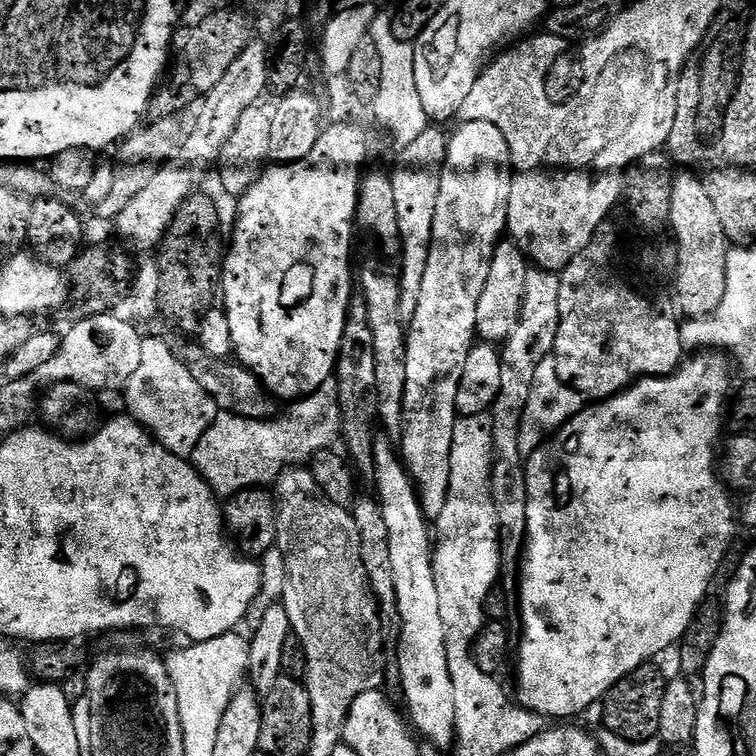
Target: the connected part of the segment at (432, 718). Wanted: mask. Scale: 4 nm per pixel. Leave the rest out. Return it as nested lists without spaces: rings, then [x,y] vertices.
[[[377,439],[374,450],[374,466],[376,467],[376,479],[374,481],[375,499],[378,501],[382,510],[382,519],[386,521],[386,531],[390,534],[390,562],[394,569],[394,590],[396,591],[396,613],[398,621],[400,620],[400,678],[404,686],[404,698],[408,702],[408,712],[406,710],[407,719],[410,721],[411,727],[417,733],[421,732],[426,739],[438,747],[444,748],[453,743],[456,733],[456,715],[454,714],[454,682],[450,682],[450,666],[446,666],[446,630],[442,626],[442,614],[438,610],[438,585],[434,583],[434,566],[432,565],[432,554],[434,551],[434,538],[428,534],[430,532],[430,524],[424,515],[424,511],[420,509],[420,498],[416,495],[416,485],[412,483],[411,476],[408,475],[407,469],[404,467],[401,457],[398,455],[397,449],[393,447],[387,439]]]

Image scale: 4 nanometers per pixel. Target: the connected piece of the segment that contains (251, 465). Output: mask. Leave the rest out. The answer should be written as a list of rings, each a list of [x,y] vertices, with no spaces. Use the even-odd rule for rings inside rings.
[[[335,379],[322,382],[322,386],[318,386],[318,390],[295,401],[289,408],[292,409],[289,410],[288,416],[282,417],[283,415],[281,415],[279,418],[271,420],[251,420],[229,412],[220,412],[214,418],[214,422],[206,430],[206,434],[202,434],[202,442],[198,442],[198,446],[194,446],[190,463],[200,473],[202,479],[209,484],[217,497],[227,498],[247,488],[275,485],[276,479],[284,473],[285,468],[307,465],[313,456],[329,451],[335,445],[332,443],[335,440],[337,443],[341,439],[342,410]]]

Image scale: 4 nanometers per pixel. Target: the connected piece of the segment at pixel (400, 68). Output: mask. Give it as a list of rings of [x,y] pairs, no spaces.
[[[377,15],[372,21],[370,39],[378,46],[378,54],[382,58],[382,86],[378,86],[378,94],[374,101],[376,120],[392,135],[397,149],[410,146],[422,134],[422,130],[430,127],[426,114],[426,106],[422,106],[422,98],[418,95],[418,82],[414,78],[415,47],[394,38],[392,21],[387,15]]]

